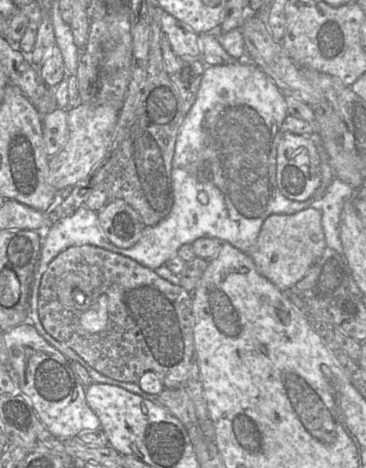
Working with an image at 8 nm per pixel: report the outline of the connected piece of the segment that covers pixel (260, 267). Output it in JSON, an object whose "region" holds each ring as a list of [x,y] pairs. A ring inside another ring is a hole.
{"region":[[[307,208],[295,214],[274,214],[267,217],[256,242],[246,253],[262,276],[281,290],[288,290],[303,278],[327,247],[321,212]]]}

